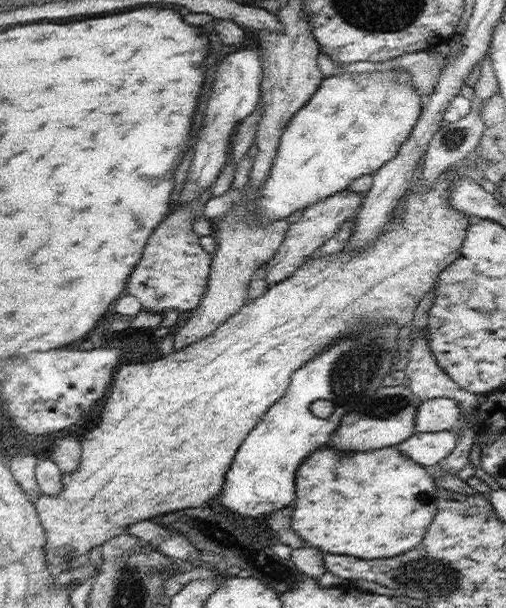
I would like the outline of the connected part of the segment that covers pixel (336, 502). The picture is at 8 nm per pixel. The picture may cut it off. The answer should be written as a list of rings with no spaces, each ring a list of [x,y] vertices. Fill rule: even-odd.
[[[397,446],[353,453],[341,453],[325,447],[311,453],[297,471],[297,499],[291,525],[307,543],[329,553],[355,555],[363,559],[395,557],[411,551],[424,539],[437,511],[436,486],[432,471],[412,459],[407,459]]]

